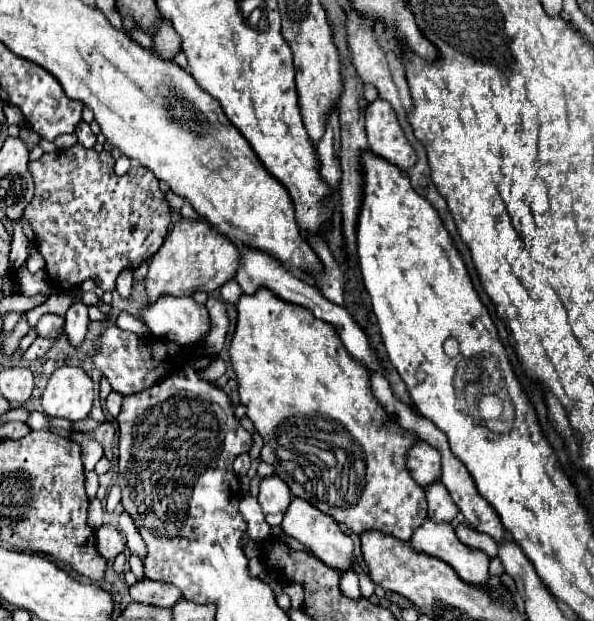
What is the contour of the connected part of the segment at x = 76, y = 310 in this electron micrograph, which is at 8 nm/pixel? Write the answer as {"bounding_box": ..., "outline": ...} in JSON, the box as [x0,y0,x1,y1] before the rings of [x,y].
{"bounding_box":[64,297,88,345],"outline":[[[76,297],[66,313],[66,323],[64,323],[64,331],[72,345],[82,343],[86,335],[86,327],[88,327],[88,307],[82,303],[82,299]]]}

